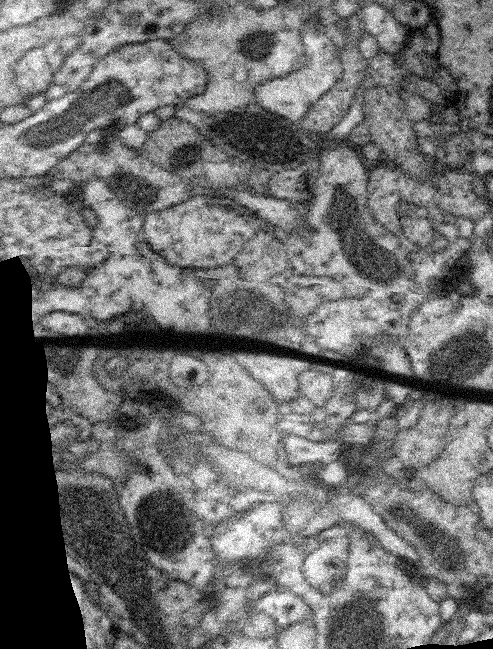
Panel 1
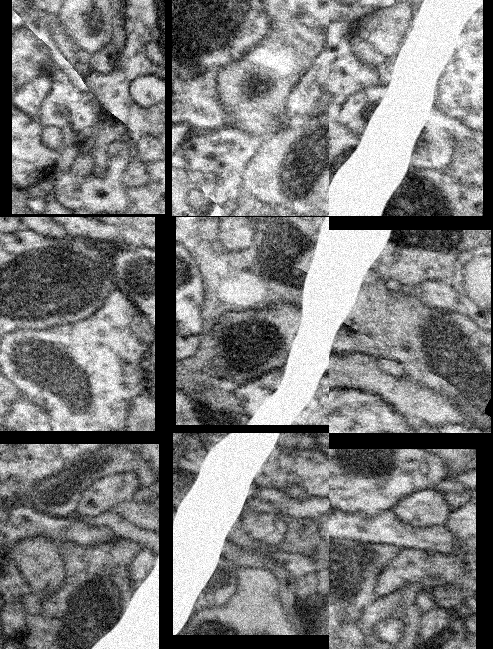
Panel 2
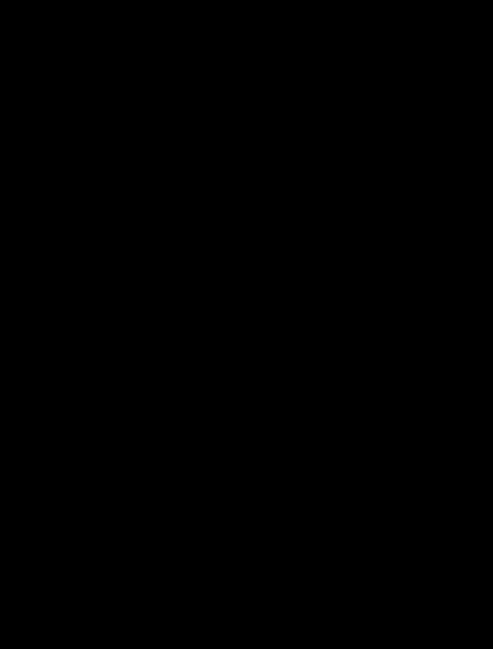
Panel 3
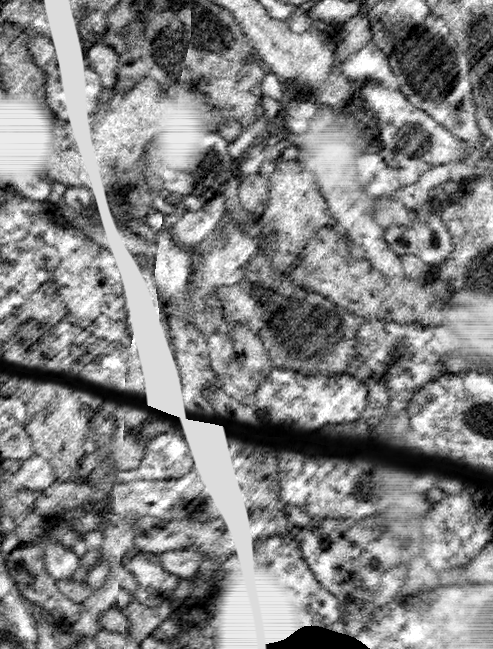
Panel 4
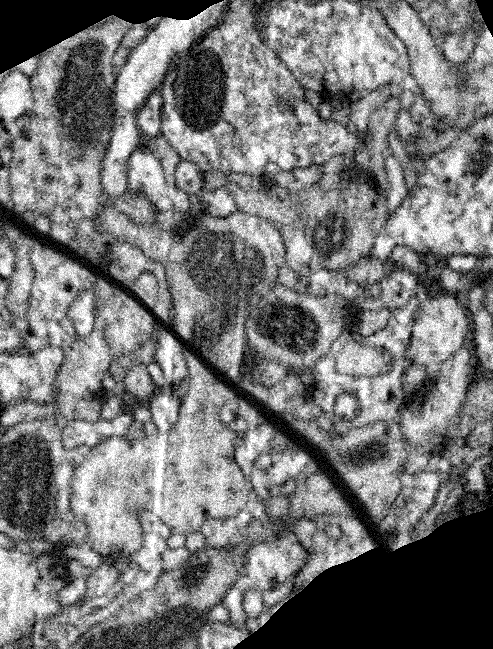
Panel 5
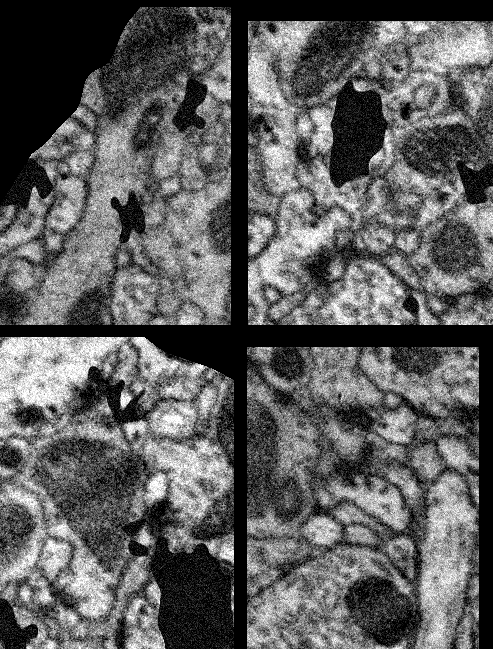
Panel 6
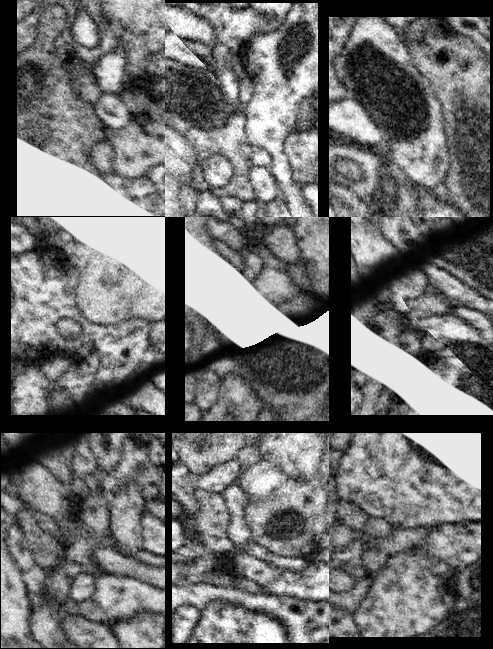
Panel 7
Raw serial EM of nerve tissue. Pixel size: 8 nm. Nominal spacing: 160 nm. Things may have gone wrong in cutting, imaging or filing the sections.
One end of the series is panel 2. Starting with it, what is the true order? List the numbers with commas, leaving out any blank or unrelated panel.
2, 1, 4, 7, 5, 6

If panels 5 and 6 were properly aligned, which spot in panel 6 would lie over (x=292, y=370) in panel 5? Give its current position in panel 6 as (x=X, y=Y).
(x=418, y=110)

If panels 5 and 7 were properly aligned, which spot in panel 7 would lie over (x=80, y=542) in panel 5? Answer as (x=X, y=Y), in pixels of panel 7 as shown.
(x=147, y=120)

